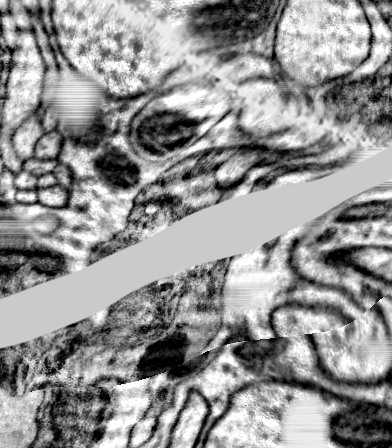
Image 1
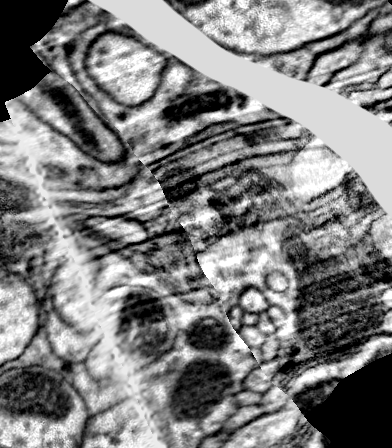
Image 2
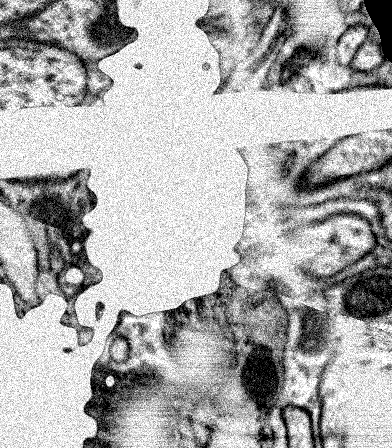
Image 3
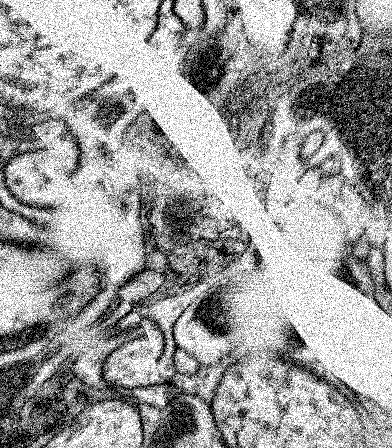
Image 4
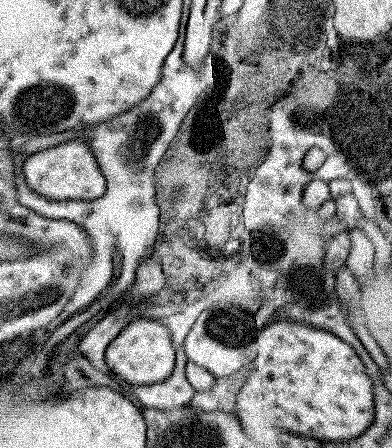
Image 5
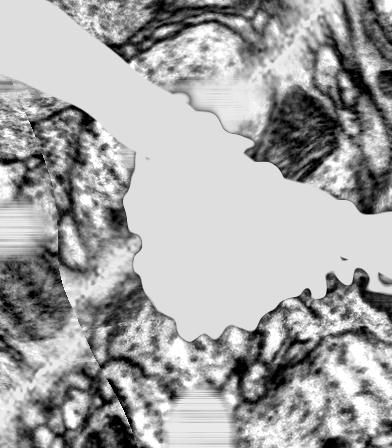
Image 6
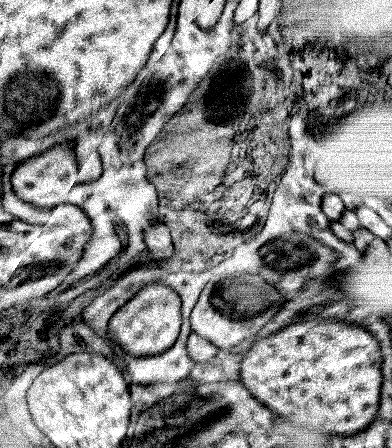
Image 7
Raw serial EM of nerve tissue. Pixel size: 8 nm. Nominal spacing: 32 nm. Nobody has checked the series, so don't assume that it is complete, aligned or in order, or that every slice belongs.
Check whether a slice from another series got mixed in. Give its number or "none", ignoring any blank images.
6

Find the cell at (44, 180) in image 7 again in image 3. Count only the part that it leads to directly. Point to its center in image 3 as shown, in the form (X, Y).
(324, 247)

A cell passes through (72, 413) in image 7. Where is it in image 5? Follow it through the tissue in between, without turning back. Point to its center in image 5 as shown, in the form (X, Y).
(92, 446)

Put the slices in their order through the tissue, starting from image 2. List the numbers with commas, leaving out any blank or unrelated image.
2, 4, 3, 1, 5, 7

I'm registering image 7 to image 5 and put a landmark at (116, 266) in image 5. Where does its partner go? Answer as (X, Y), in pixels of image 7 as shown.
(122, 238)

